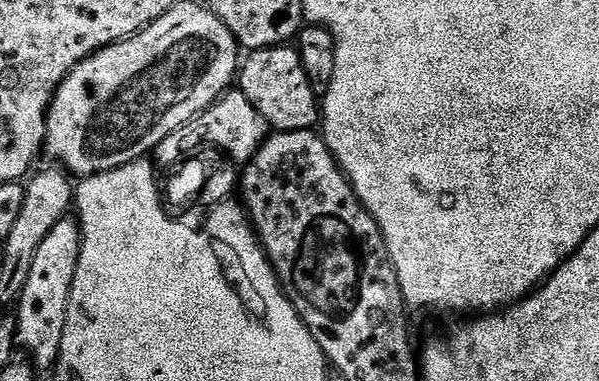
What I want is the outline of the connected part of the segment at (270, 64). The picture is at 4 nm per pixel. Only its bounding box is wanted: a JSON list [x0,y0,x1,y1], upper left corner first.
[239,46,319,132]

